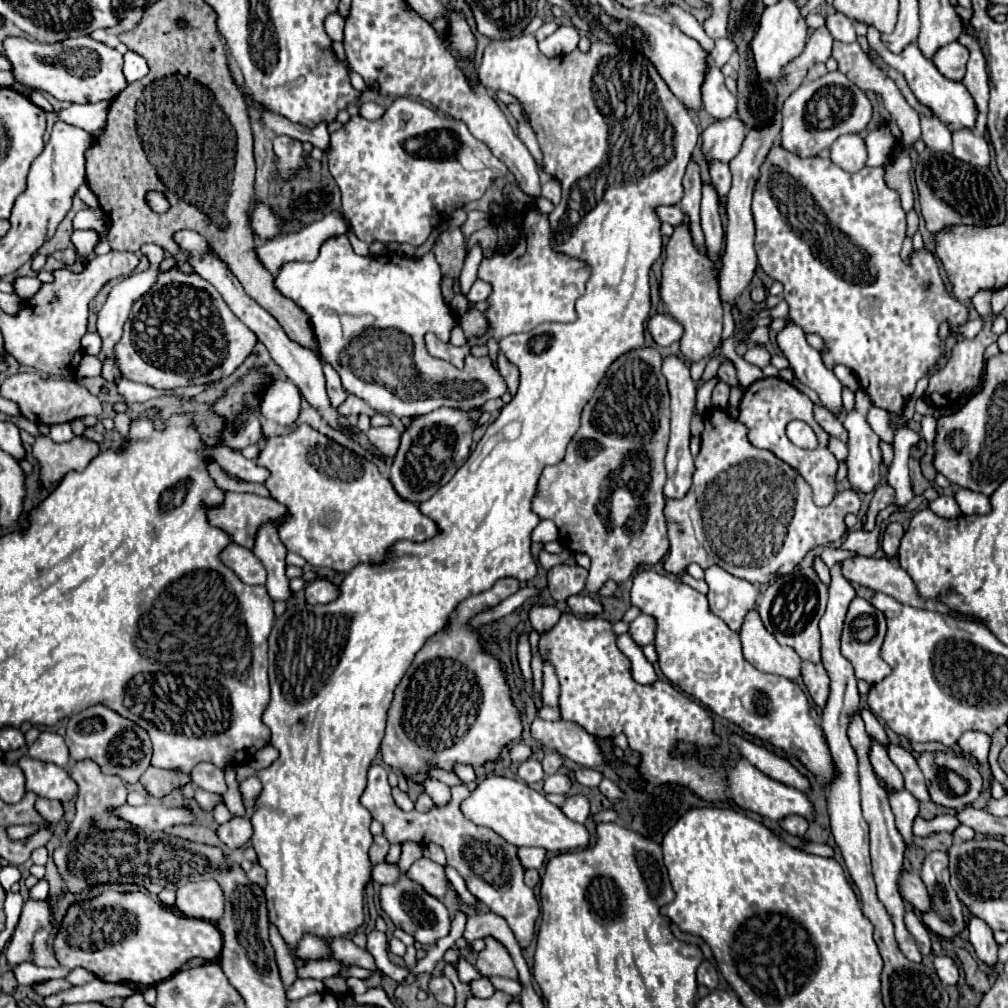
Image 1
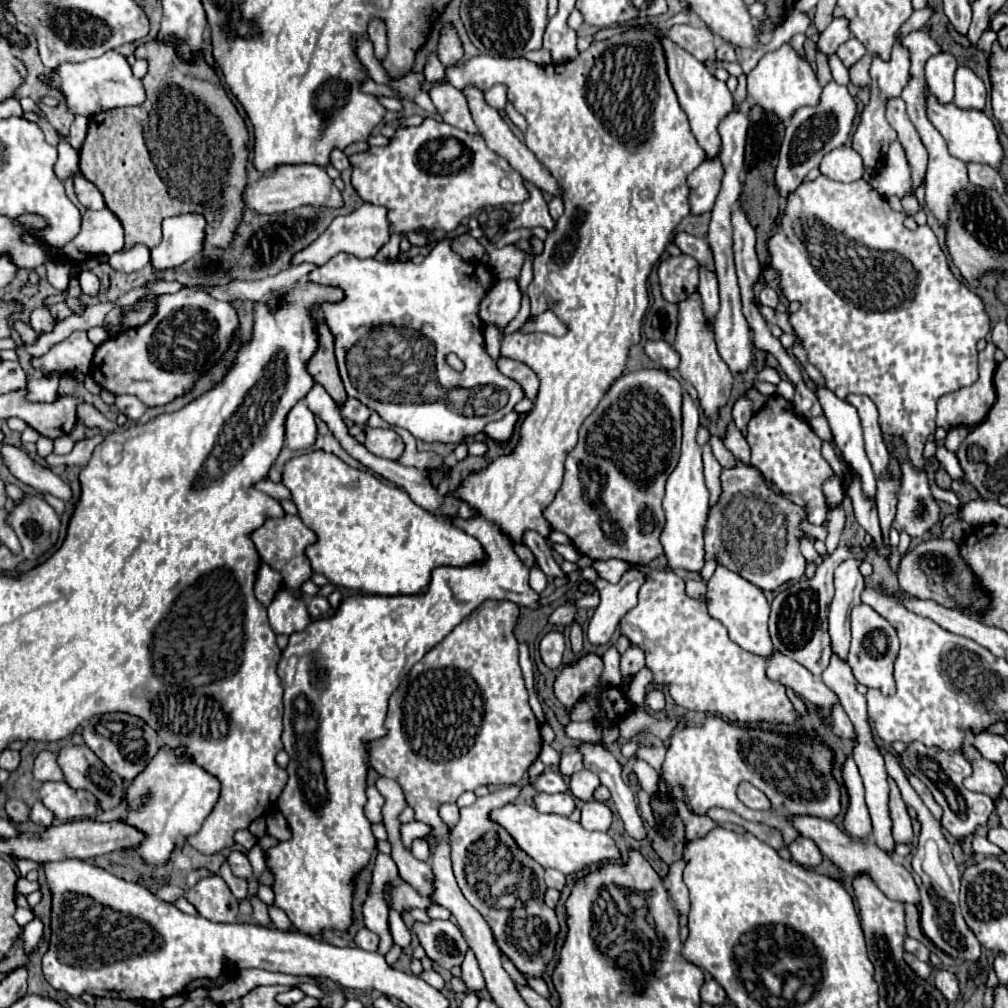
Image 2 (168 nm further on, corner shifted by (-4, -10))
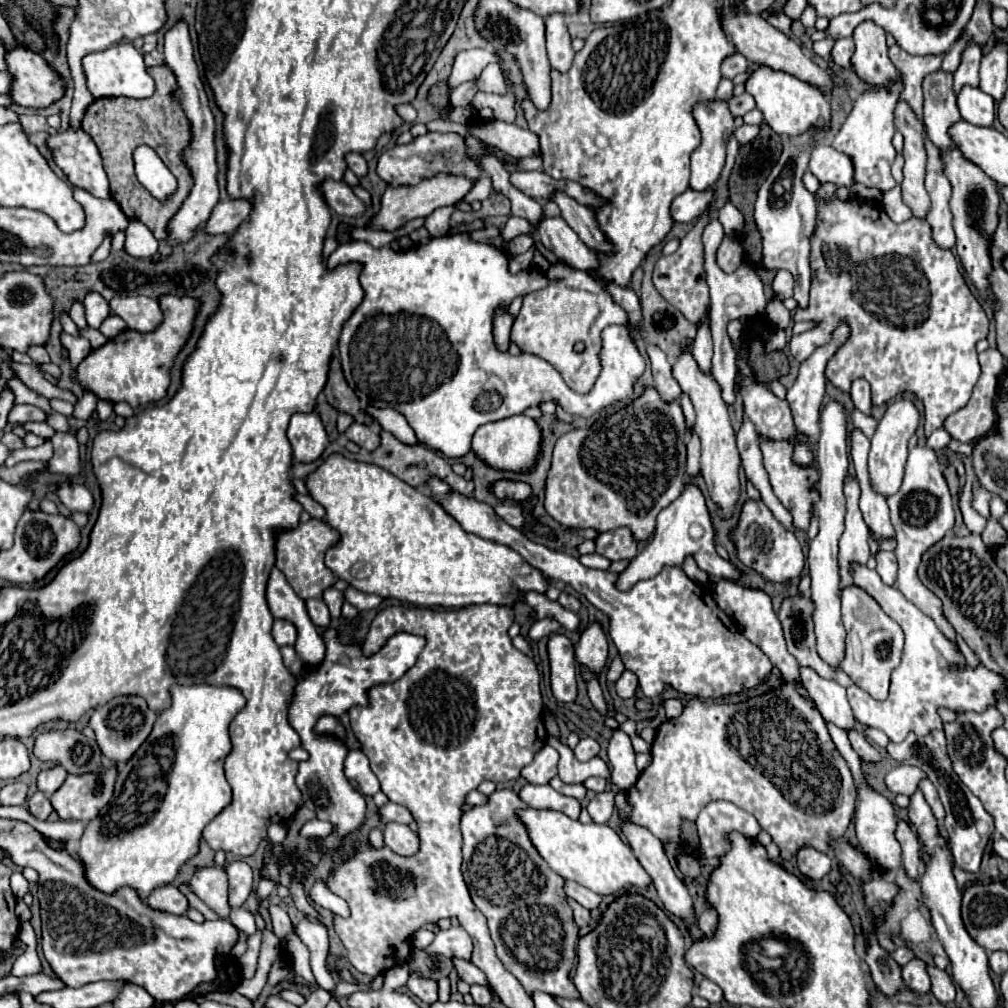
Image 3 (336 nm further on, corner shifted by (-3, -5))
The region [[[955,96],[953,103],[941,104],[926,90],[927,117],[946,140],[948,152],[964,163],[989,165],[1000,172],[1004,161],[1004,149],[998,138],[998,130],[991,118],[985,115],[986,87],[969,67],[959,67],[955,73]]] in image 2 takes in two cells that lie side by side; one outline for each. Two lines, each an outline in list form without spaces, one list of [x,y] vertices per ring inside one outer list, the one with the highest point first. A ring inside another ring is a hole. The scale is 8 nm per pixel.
[[[959,67],[955,73],[954,105],[963,110],[984,111],[986,87],[969,67]]]
[[[926,90],[927,117],[942,137],[946,140],[948,152],[952,157],[964,161],[964,163],[979,163],[989,165],[1000,172],[1004,161],[1004,149],[998,138],[998,130],[994,127],[991,118],[984,112],[976,110],[963,110],[953,103],[941,104]]]

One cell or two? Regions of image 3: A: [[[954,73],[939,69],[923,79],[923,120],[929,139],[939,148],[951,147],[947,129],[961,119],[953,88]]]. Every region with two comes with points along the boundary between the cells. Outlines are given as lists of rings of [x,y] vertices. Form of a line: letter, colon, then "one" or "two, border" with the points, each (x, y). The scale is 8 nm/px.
A: one

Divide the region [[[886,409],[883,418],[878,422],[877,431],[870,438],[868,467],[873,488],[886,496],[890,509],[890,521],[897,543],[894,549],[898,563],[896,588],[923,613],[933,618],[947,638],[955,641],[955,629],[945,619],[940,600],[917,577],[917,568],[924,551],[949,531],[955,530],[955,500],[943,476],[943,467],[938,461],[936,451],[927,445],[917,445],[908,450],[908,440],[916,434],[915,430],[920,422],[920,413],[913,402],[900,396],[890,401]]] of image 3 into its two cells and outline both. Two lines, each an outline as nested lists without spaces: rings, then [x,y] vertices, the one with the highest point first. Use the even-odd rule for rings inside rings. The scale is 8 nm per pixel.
[[[900,396],[888,403],[883,418],[878,422],[877,431],[870,438],[868,454],[869,475],[873,488],[882,496],[892,496],[901,487],[908,459],[908,440],[916,434],[920,413],[913,402]]]
[[[917,445],[908,450],[904,477],[901,487],[896,494],[886,497],[890,509],[890,521],[895,531],[896,545],[894,554],[898,563],[896,588],[903,596],[920,608],[937,623],[947,638],[955,641],[956,632],[949,621],[945,619],[940,600],[929,591],[917,577],[917,568],[924,551],[931,548],[933,544],[941,540],[949,531],[955,530],[955,500],[948,488],[943,467],[940,465],[936,451],[927,445]]]

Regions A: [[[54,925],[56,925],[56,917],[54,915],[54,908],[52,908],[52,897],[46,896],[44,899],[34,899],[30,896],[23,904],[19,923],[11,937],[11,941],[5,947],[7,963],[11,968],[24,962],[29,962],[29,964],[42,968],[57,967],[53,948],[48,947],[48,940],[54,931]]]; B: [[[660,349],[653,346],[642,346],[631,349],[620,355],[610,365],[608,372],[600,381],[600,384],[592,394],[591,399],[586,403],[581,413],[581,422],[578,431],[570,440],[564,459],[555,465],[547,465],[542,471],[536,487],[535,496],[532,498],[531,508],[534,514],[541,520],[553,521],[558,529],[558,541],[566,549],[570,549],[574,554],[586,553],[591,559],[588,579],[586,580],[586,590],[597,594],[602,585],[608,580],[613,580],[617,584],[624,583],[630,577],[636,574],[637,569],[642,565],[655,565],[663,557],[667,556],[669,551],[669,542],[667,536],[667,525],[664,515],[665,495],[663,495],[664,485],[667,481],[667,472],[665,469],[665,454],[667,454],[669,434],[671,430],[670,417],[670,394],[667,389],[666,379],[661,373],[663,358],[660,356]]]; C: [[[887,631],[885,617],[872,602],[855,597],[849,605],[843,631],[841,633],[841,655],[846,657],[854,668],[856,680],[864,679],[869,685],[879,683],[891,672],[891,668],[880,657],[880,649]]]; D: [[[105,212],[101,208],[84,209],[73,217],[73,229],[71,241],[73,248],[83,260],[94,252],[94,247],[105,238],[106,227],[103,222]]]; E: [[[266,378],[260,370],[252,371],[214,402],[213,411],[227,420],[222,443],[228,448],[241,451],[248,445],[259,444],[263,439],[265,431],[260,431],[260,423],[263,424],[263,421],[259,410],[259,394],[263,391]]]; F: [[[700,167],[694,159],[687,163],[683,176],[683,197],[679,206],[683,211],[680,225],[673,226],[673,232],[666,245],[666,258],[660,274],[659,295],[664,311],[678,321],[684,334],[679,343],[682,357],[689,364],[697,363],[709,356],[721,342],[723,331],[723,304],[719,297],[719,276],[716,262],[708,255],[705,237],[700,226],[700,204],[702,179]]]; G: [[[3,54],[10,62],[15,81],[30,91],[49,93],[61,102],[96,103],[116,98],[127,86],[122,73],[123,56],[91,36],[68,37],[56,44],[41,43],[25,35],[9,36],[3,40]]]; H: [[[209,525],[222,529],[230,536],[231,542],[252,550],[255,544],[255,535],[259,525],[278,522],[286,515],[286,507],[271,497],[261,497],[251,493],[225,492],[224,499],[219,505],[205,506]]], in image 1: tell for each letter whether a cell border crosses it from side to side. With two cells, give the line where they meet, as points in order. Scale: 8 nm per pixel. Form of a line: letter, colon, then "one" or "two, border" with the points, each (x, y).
A: one
B: one
C: one
D: two, border (74, 230), (87, 228), (104, 235)
E: one
F: two, border (683, 214), (688, 217), (688, 224), (695, 245), (701, 251), (705, 251)
G: one
H: one

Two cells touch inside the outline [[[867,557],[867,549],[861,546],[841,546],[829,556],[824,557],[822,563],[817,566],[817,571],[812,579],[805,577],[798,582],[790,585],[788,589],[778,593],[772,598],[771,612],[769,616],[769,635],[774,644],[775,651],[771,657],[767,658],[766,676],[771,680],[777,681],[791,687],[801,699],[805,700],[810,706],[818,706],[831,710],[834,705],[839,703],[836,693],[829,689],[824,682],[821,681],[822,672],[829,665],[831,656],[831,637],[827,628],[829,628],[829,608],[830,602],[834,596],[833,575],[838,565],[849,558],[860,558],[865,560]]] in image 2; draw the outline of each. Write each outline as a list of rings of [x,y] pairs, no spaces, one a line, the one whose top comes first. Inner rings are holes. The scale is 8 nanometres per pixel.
[[[841,546],[829,556],[824,557],[817,566],[812,579],[805,577],[790,585],[788,589],[772,598],[769,616],[769,635],[775,651],[806,667],[815,678],[821,678],[829,665],[831,656],[831,637],[829,628],[829,608],[834,596],[833,575],[838,565],[849,558],[865,560],[867,549],[861,546]]]
[[[774,651],[771,657],[767,658],[766,676],[785,687],[791,687],[812,707],[816,705],[831,710],[839,703],[836,693],[829,689],[821,678],[815,678],[806,667],[780,652]]]

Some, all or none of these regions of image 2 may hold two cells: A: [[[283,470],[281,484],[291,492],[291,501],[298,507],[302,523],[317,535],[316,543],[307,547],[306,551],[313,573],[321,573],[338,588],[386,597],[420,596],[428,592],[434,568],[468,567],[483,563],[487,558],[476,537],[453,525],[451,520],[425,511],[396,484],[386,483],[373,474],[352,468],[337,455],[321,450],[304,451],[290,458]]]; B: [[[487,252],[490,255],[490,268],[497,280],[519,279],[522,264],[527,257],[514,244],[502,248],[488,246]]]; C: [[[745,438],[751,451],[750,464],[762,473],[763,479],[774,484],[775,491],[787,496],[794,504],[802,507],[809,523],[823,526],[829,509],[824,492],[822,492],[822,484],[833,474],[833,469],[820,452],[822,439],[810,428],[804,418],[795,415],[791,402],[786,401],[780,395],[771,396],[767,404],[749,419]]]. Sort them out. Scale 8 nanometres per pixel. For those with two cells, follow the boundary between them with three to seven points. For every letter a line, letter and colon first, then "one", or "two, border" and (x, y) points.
A: one
B: one
C: one

